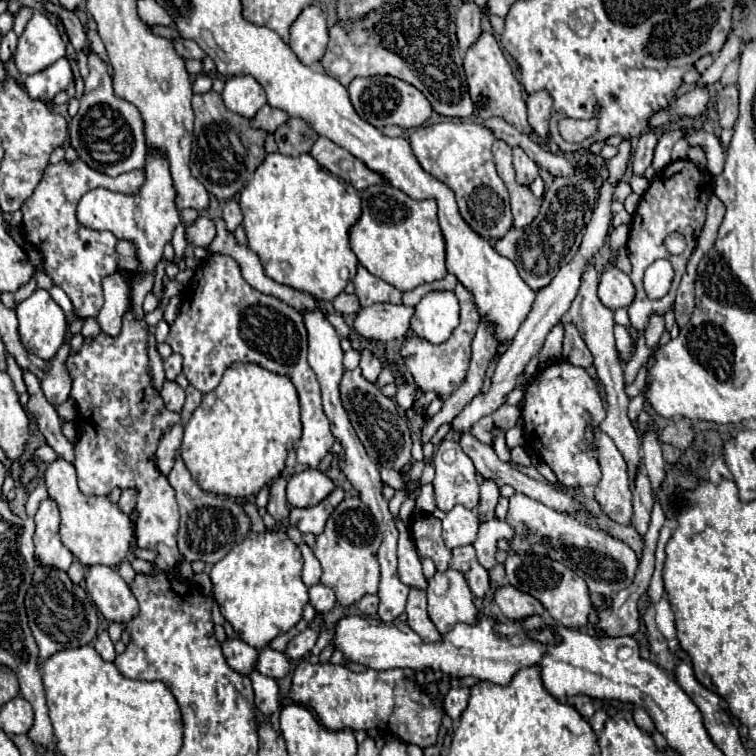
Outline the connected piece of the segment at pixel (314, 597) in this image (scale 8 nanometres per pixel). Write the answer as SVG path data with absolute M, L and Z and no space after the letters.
M316 584L310 588L310 604L316 608L316 612L324 614L328 610L334 608L336 604L336 596L334 596L334 590L324 586L324 584Z

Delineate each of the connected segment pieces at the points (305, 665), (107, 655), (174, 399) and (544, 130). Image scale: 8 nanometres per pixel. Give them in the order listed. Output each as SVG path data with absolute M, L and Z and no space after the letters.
M302 660L296 666L292 688L288 696L302 706L312 708L320 722L330 730L372 730L378 728L382 732L390 732L408 744L416 744L420 748L436 744L438 728L442 720L442 708L434 706L432 696L420 690L414 682L412 670L412 686L410 686L410 670L366 670L352 672L342 664L332 662L308 662Z
M102 632L102 634L94 640L94 648L96 648L96 652L98 652L106 662L112 662L112 660L116 658L116 654L114 654L114 644L112 644L108 632Z
M164 382L164 388L162 388L160 396L162 396L164 406L170 412L176 412L176 414L182 412L182 406L184 406L184 390L176 382Z
M538 90L534 94L528 94L526 98L528 122L534 128L534 132L544 138L548 134L548 120L550 120L550 108L552 108L552 96L548 90Z

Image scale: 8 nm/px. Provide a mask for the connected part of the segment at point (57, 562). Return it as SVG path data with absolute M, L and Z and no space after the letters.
M52 498L42 500L36 516L36 558L46 566L68 570L74 556L60 540L60 510Z

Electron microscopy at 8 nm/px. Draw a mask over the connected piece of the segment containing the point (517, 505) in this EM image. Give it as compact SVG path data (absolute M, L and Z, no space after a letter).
M516 492L510 498L506 522L514 528L514 538L510 540L510 548L514 552L532 552L564 562L568 568L576 570L576 574L584 576L590 594L614 596L634 582L634 572L640 564L634 550L608 532L580 522L576 516L556 512L542 502Z

